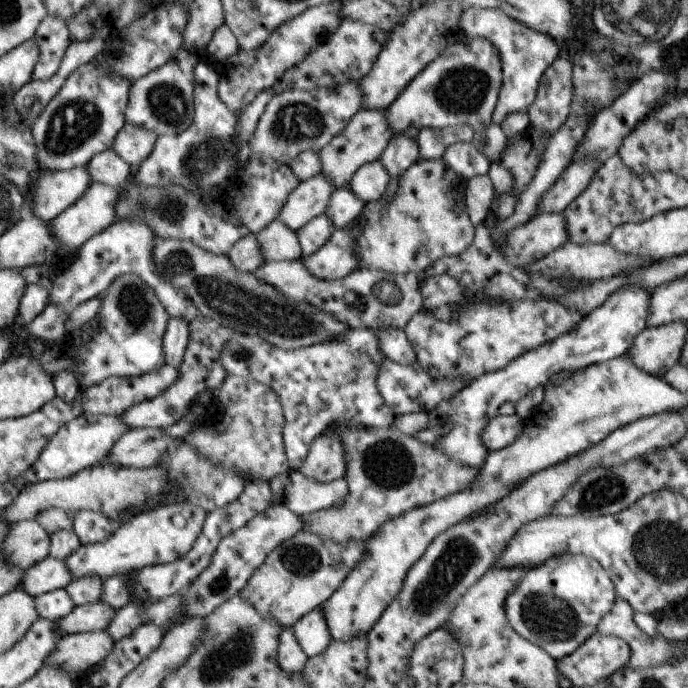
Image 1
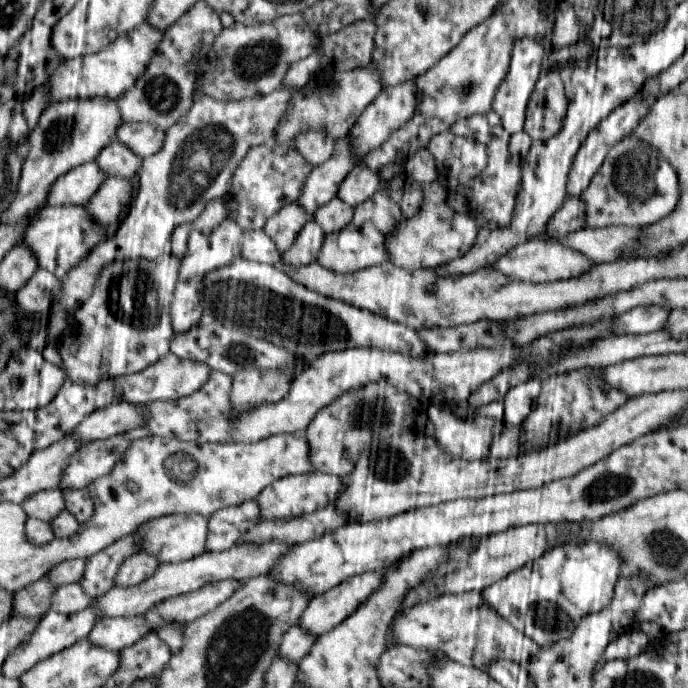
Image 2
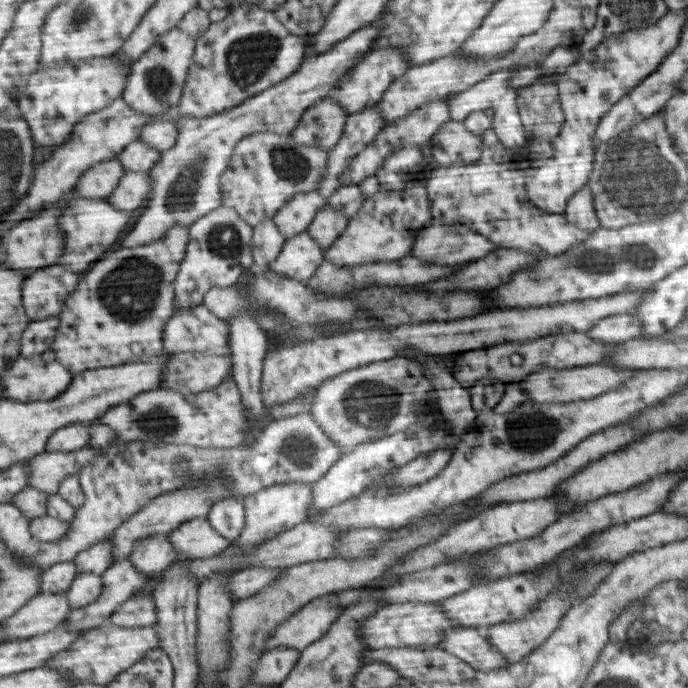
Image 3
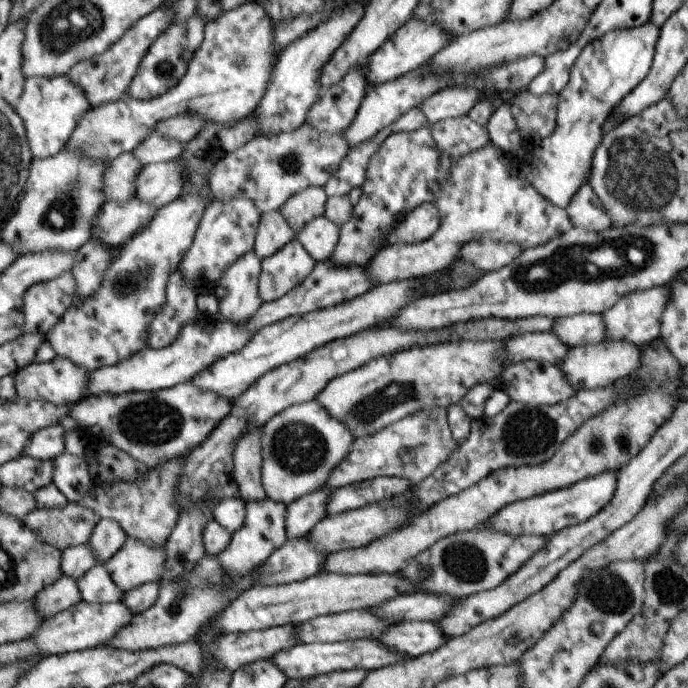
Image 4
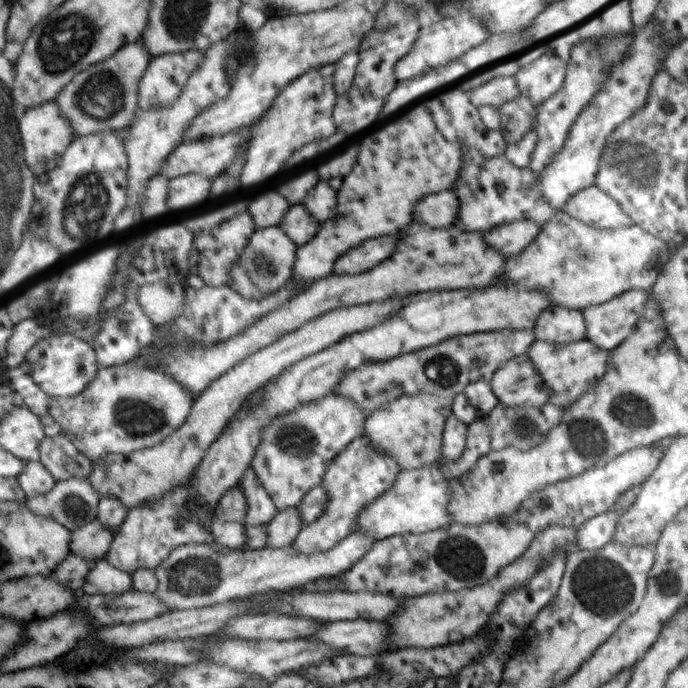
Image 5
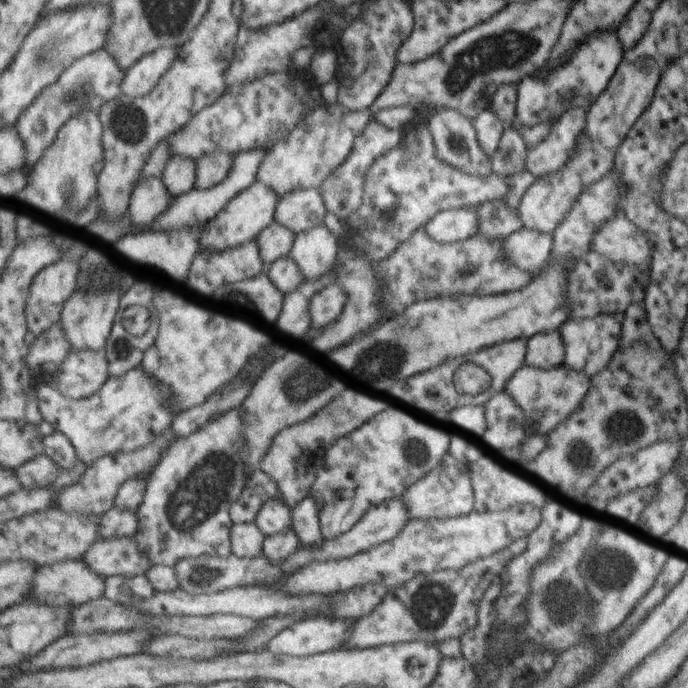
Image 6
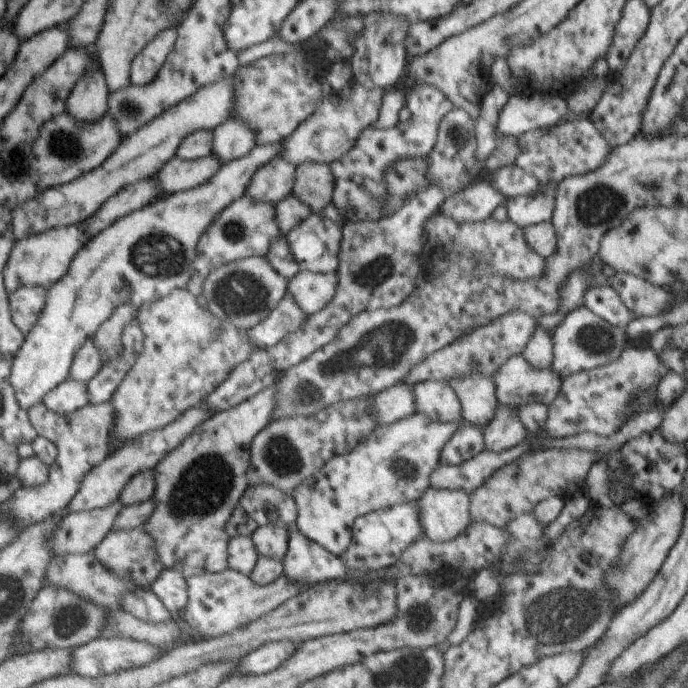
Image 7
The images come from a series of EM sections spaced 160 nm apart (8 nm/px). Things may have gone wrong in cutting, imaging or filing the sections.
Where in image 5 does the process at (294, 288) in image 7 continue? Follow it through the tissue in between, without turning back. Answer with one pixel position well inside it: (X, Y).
(371, 253)

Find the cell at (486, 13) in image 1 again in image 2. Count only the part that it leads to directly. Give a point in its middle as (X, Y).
(526, 65)

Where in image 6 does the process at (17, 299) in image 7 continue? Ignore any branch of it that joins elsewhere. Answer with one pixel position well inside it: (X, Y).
(48, 296)

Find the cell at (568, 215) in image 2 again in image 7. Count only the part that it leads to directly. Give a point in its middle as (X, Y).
(663, 246)

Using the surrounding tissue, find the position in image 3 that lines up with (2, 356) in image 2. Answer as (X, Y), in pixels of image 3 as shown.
(2, 356)

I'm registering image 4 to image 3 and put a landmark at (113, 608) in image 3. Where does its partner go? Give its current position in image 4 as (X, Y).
(113, 608)

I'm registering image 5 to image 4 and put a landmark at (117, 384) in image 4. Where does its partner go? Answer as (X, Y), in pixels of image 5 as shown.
(110, 371)

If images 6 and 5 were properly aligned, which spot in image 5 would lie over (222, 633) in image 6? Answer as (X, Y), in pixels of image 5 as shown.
(215, 632)

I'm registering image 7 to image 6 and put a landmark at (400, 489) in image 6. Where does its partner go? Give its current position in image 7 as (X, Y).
(392, 505)

